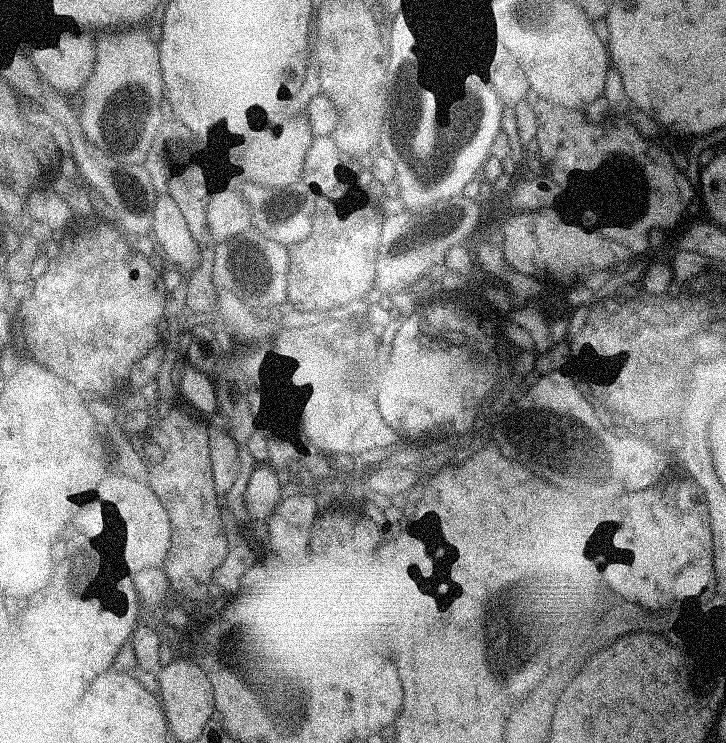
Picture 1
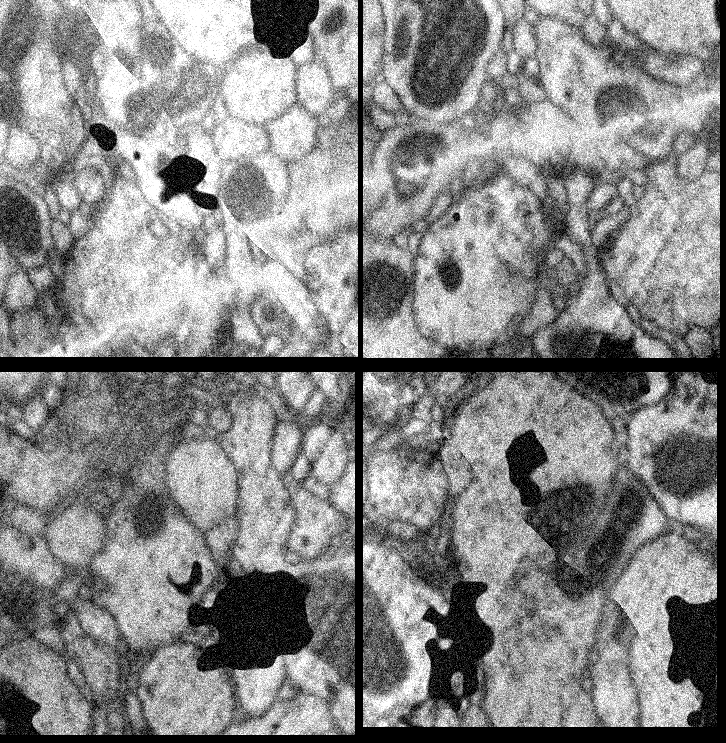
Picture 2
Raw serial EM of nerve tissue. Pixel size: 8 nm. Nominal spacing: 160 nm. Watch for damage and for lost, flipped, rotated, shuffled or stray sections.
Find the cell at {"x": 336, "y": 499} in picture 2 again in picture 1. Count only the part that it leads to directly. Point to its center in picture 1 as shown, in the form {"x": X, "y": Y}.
{"x": 289, "y": 532}

